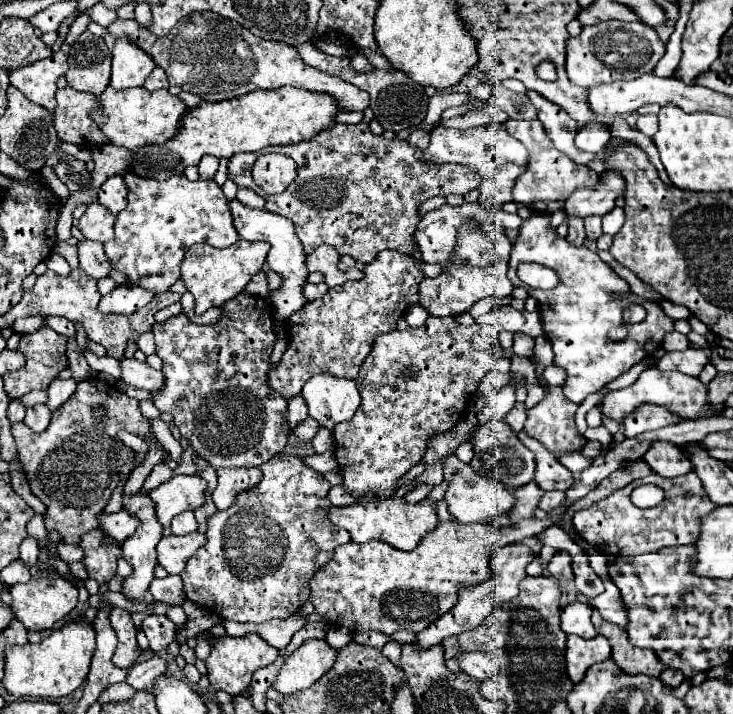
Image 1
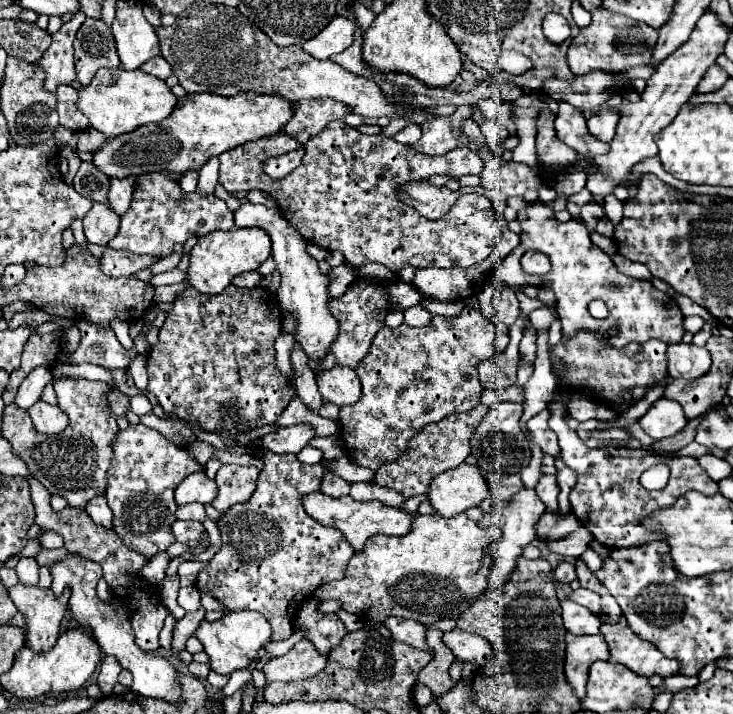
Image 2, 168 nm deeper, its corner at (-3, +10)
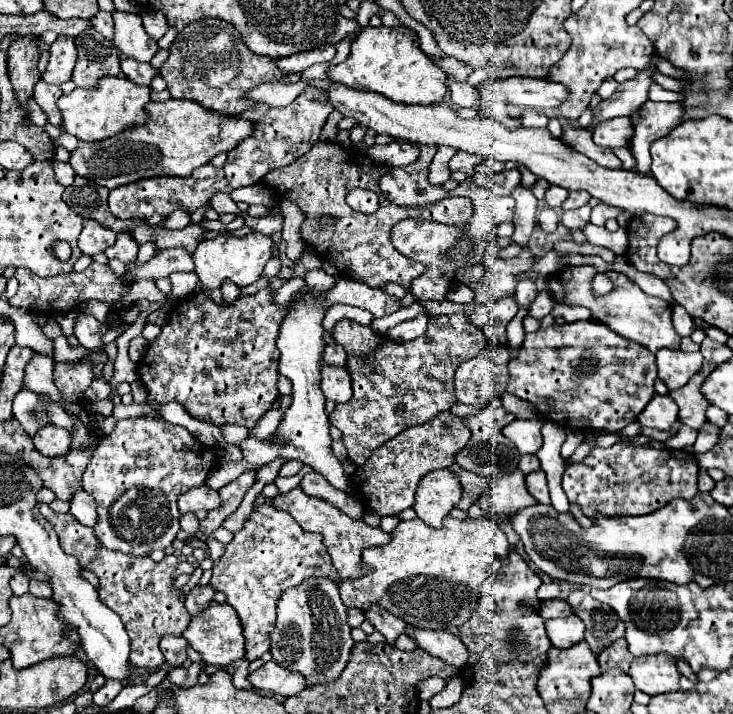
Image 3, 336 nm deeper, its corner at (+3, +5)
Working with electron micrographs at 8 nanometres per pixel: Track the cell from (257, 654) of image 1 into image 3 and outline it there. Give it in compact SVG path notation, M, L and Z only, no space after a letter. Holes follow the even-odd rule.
M211 603L211 607L205 613L191 619L183 637L201 655L205 665L227 667L233 661L245 657L245 637L243 637L243 629L241 629L241 621L239 621L237 613L233 613L233 607L227 603L221 603L221 605Z

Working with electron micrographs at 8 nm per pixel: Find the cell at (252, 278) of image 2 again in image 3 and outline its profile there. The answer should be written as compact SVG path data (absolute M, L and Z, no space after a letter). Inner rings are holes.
M225 281L221 285L221 293L223 293L223 301L227 303L233 303L239 295L241 295L241 289L237 285L233 285L233 281Z

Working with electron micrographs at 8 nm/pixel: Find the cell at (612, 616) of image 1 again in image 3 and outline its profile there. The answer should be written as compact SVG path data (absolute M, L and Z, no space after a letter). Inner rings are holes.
M553 599L553 601L543 601L541 603L541 617L545 617L545 619L551 619L551 617L569 617L573 613L575 611L571 609L571 605L567 601Z

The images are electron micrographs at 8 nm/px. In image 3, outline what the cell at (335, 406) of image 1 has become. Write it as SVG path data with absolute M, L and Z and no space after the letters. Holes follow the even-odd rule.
M325 365L325 369L321 371L323 379L321 379L321 391L327 399L335 401L335 403L347 403L351 399L351 377L347 373L345 367L331 367Z

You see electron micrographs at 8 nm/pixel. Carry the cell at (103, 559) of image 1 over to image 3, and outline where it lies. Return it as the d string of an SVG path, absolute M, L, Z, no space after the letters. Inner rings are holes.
M45 503L39 505L39 511L57 531L61 549L65 553L77 557L83 569L89 569L99 577L99 583L101 583L99 599L121 617L125 629L131 637L129 661L133 665L145 667L145 669L161 667L163 657L159 651L159 639L163 635L181 635L191 621L191 617L181 601L179 591L173 591L171 585L179 575L183 575L183 573L191 575L193 565L187 561L181 561L175 555L165 557L161 563L155 563L151 557L133 557L133 555L125 555L119 551L109 551L101 545L101 541L97 541L93 529L81 525L71 513L57 515Z

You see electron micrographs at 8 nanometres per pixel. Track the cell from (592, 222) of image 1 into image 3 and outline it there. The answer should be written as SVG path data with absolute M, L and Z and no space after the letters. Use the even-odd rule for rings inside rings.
M583 205L583 207L577 207L573 211L565 211L561 217L561 223L567 229L583 229L589 223L589 215L591 215L591 207Z

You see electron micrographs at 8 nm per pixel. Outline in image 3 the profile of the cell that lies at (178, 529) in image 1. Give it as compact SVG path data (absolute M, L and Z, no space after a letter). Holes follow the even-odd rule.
M183 513L183 515L179 517L179 521L181 521L181 529L187 531L189 535L199 529L199 519L197 519L195 513Z

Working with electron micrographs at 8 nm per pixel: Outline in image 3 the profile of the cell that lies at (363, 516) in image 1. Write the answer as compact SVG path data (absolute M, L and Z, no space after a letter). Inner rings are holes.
M295 487L289 493L277 495L273 499L273 505L277 505L277 509L283 509L289 515L293 515L295 521L305 531L315 531L315 533L323 535L323 545L327 547L331 561L333 561L335 569L339 571L339 577L361 577L361 575L365 575L367 571L363 569L363 563L361 563L361 551L367 549L367 547L385 545L385 543L391 541L391 533L385 533L381 527L371 527L361 519L359 521L351 519L349 515L345 515L341 509L333 507L331 503L305 495L301 487Z

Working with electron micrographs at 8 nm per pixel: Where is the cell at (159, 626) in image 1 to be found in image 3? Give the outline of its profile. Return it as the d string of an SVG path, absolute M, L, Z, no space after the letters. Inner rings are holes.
M165 635L161 639L161 653L165 657L165 665L169 667L179 667L187 655L185 655L185 647L187 647L187 641L179 635Z

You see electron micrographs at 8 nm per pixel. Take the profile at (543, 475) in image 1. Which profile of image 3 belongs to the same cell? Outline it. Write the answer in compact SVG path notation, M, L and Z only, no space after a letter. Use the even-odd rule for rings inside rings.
M523 455L523 457L519 459L519 469L521 469L525 475L527 475L527 473L533 473L533 471L539 471L539 469L541 469L541 465L539 465L537 455L533 455L533 457Z

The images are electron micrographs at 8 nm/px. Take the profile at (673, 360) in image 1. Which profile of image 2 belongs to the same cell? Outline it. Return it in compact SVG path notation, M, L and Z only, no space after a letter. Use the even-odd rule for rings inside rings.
M683 342L669 344L667 358L671 378L695 380L703 376L711 366L711 356L707 348L699 348L695 344L683 344Z

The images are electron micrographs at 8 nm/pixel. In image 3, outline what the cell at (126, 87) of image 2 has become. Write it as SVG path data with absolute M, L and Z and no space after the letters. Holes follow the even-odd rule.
M101 77L93 89L75 87L73 93L63 95L57 107L63 115L63 131L79 137L81 141L103 141L125 129L145 125L145 105L151 101L151 87L127 81L127 77Z

